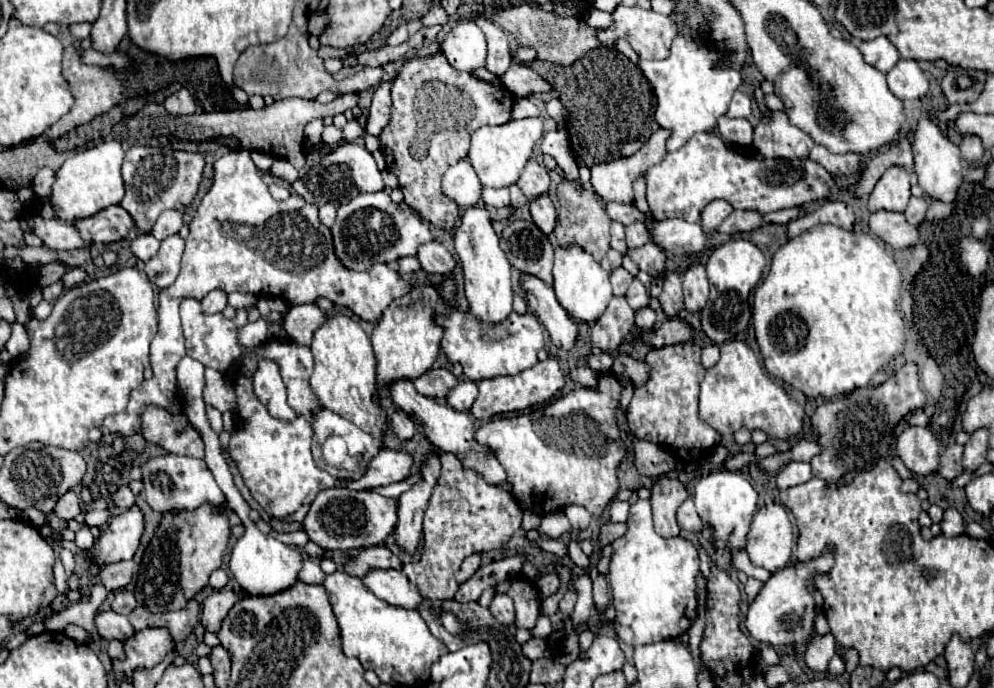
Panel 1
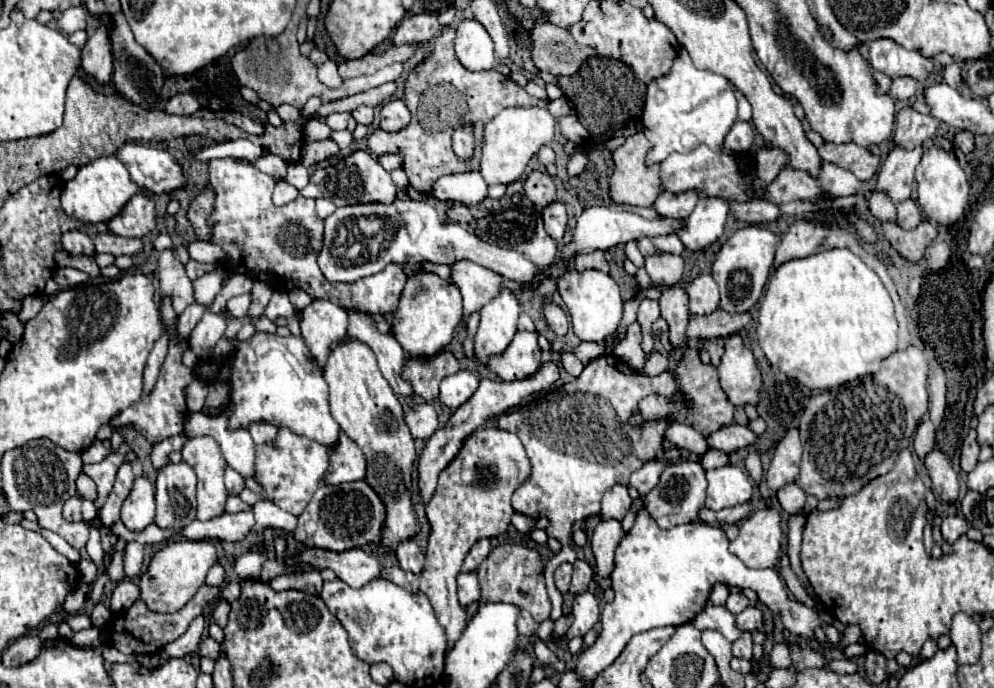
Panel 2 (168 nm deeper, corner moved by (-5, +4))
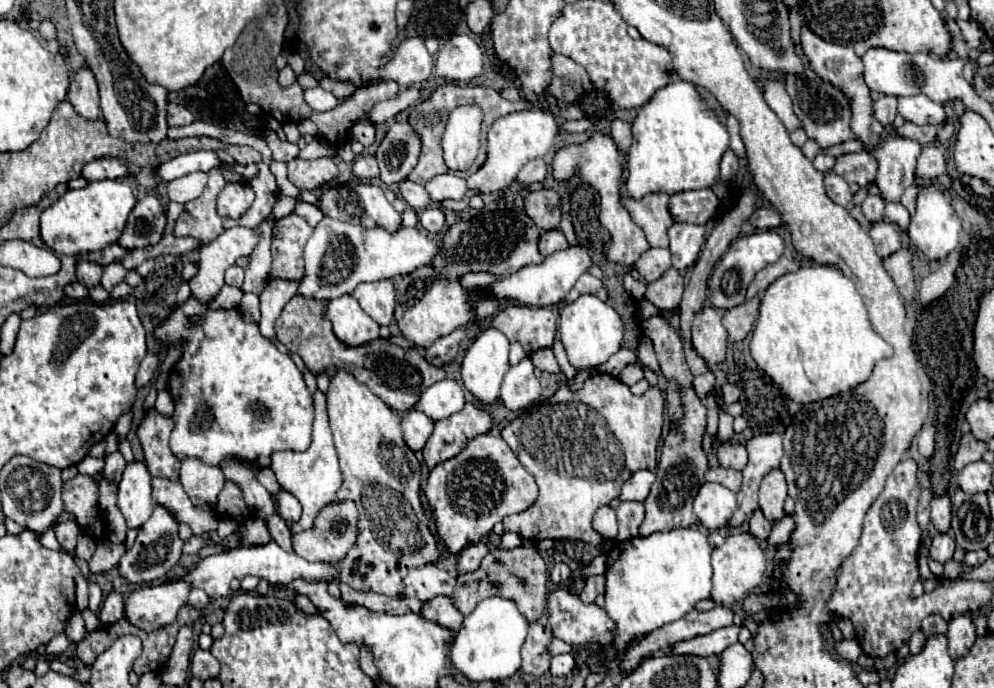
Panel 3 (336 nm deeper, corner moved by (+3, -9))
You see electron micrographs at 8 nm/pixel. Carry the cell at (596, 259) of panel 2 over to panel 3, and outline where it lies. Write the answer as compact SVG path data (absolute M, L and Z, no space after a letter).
M588 272L584 276L580 276L578 282L572 286L572 290L566 294L566 302L574 302L580 294L594 294L594 296L598 296L602 300L608 298L606 290L602 286L602 280L592 276L592 274L588 274Z

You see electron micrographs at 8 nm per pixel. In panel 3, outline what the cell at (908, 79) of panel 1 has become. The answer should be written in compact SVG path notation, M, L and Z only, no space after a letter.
M880 96L874 104L874 118L880 120L884 126L890 126L898 114L898 100L894 96Z

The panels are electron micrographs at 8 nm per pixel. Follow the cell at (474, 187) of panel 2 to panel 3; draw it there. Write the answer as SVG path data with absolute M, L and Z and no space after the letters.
M404 180L404 182L400 184L400 192L402 192L404 200L410 202L410 206L412 206L414 210L424 210L424 208L428 208L428 206L432 204L432 198L430 198L430 194L426 192L426 188L420 186L420 184L414 184L414 182L410 182L410 180Z

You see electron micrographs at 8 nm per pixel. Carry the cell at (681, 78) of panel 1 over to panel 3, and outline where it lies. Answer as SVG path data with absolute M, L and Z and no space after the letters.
M672 78L664 88L656 90L656 94L638 110L632 122L632 148L628 160L628 180L626 180L626 194L632 198L642 198L648 192L666 192L676 194L682 190L692 188L708 188L718 178L718 162L728 148L728 130L720 122L718 114L708 106L708 102L700 96L692 82L682 78Z

